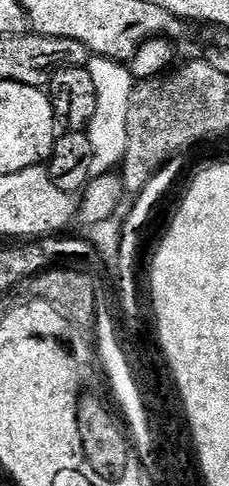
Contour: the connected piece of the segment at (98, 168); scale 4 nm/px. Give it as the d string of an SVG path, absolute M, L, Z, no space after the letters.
M92 55L85 67L93 78L93 87L97 90L97 114L93 114L93 122L86 129L87 137L93 146L92 177L106 176L118 169L123 163L123 155L127 152L129 138L129 98L137 83L126 63L110 60L105 56Z

